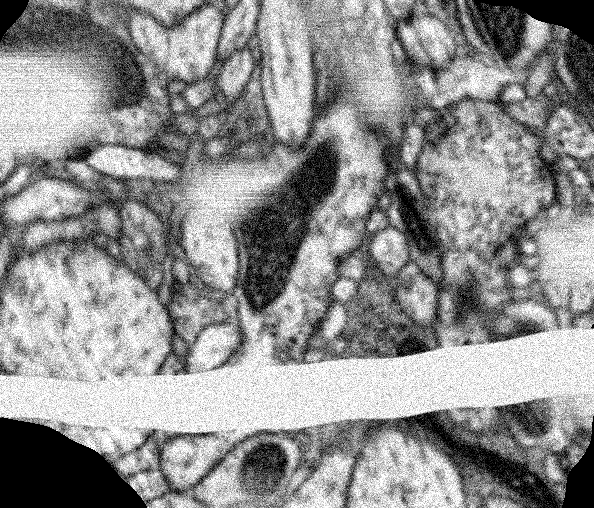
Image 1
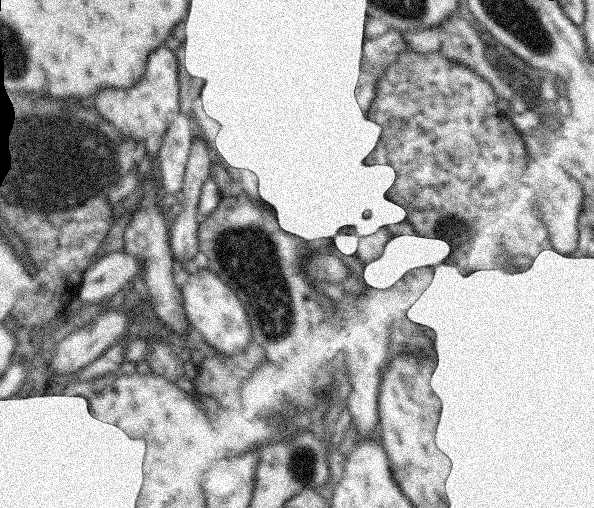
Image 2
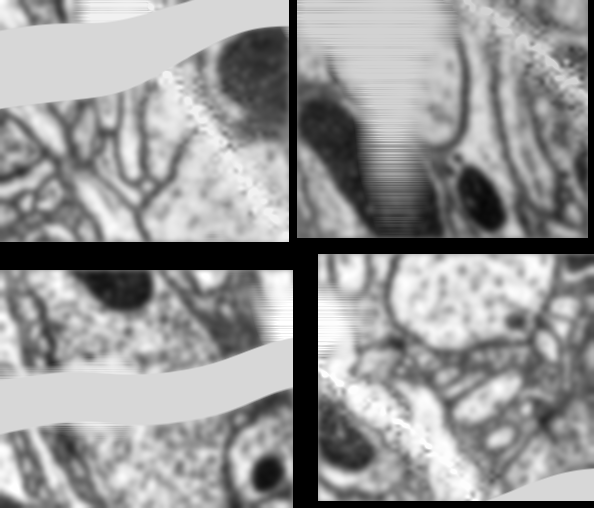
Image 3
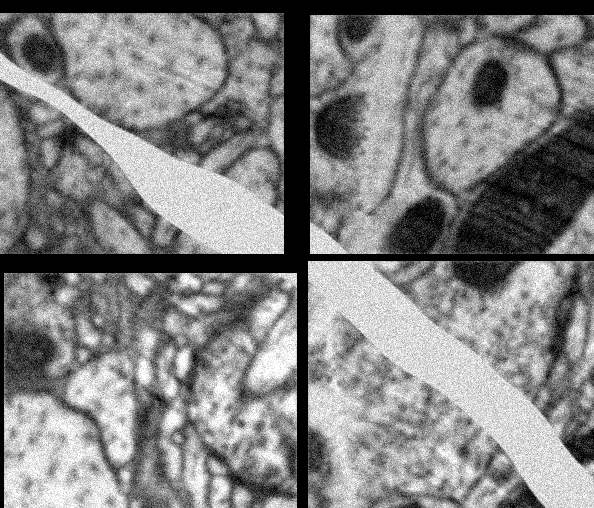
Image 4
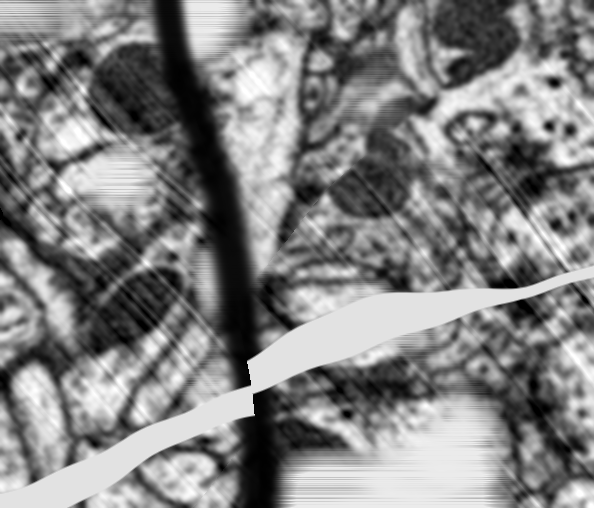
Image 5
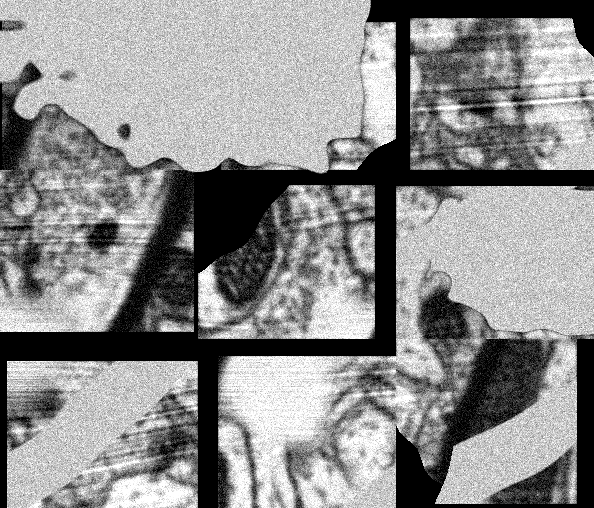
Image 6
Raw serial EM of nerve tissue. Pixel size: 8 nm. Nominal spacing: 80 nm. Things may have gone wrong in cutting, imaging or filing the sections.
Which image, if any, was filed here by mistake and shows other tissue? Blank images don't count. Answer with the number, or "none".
5

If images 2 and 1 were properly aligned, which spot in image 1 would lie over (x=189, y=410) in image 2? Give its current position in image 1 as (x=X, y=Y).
(x=151, y=328)

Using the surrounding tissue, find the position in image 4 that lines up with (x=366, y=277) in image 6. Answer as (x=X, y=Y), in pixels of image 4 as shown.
(x=288, y=498)

